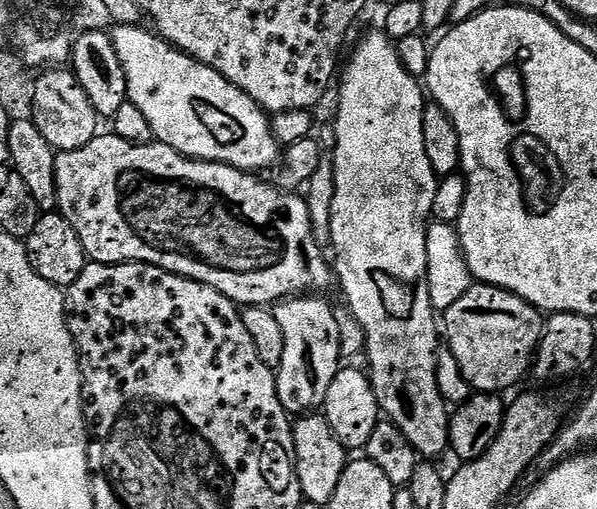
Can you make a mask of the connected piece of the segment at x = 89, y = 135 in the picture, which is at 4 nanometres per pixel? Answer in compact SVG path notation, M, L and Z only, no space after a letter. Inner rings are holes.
M45 69L36 76L33 84L34 109L33 124L47 137L53 150L60 153L74 151L87 145L99 134L99 116L97 110L87 101L87 93L83 93L83 85L69 69ZM38 75L41 75L38 77Z

